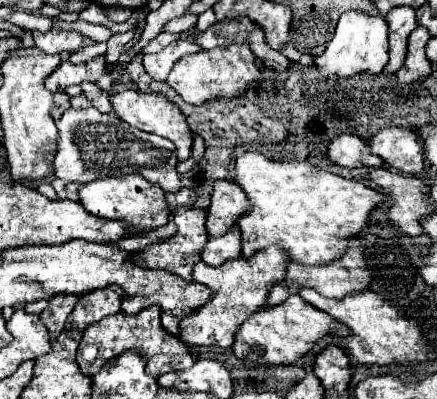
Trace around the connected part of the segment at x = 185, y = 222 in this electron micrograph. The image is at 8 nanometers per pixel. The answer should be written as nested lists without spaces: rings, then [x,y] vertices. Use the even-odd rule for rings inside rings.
[[[176,207],[170,211],[172,221],[176,223],[176,233],[164,241],[152,243],[142,251],[136,251],[130,255],[130,261],[136,261],[136,265],[148,267],[148,269],[164,269],[170,271],[178,277],[182,277],[184,281],[192,281],[192,265],[196,261],[200,261],[200,253],[208,241],[208,233],[204,229],[204,221],[206,221],[206,213],[196,209],[196,207]]]

